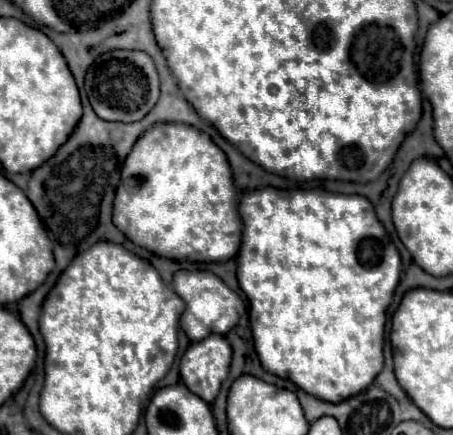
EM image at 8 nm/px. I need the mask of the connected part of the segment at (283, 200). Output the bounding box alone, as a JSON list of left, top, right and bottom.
[237,189,401,401]

